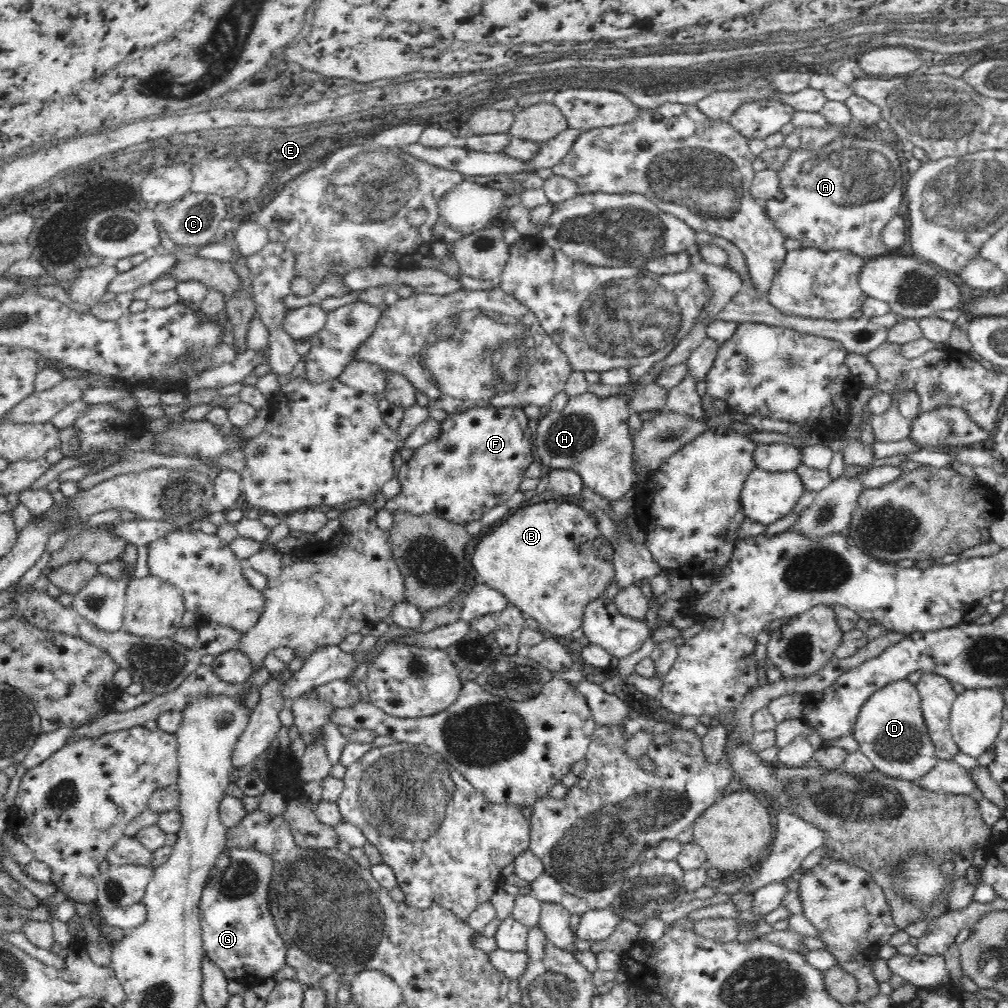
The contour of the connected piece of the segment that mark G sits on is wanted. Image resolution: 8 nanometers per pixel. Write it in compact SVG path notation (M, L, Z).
M233 847L219 857L202 892L199 902L202 946L205 956L219 966L228 980L254 987L286 966L288 949L270 913L268 886L273 860L252 848Z

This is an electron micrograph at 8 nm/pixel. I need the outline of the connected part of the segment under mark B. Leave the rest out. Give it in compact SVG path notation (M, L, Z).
M554 499L519 507L507 516L508 520L481 536L471 555L470 568L474 583L484 584L501 592L510 603L515 604L525 618L538 621L538 629L555 638L568 636L582 628L586 606L604 594L614 580L615 568L612 558L612 543L598 536L597 520L591 510L582 504L556 502Z

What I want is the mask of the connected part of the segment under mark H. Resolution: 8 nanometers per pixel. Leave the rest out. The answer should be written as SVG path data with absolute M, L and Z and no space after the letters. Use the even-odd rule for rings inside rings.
M591 392L578 394L568 400L563 410L549 411L538 419L536 438L533 440L533 450L536 459L545 471L549 469L573 470L578 473L586 488L590 488L612 502L622 500L630 489L634 487L635 472L632 468L632 452L634 448L633 435L628 431L628 418L630 418L629 396L618 394L600 398Z

